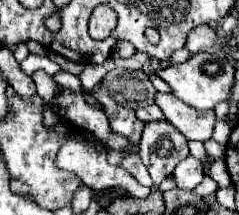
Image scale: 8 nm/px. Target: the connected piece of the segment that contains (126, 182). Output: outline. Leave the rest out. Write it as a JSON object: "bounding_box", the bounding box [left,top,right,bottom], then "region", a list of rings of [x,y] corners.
{"bounding_box":[56,134,150,198],"region":[[[76,134],[76,136],[70,136],[70,138],[62,144],[62,148],[60,148],[60,152],[58,152],[58,158],[56,158],[56,164],[58,164],[60,168],[64,168],[64,170],[70,170],[70,172],[78,174],[78,176],[82,178],[82,182],[92,190],[102,190],[117,186],[128,188],[128,196],[146,198],[146,196],[150,194],[150,188],[138,184],[138,180],[136,180],[130,172],[126,172],[124,168],[109,164],[106,161],[107,154],[105,152],[104,148],[94,146],[94,142],[90,142],[90,140],[86,140],[84,136]]]}

